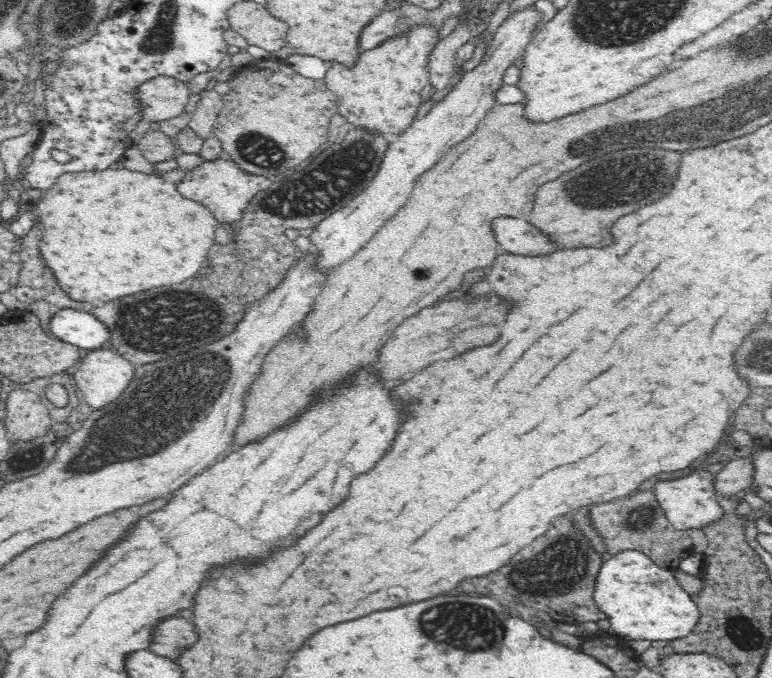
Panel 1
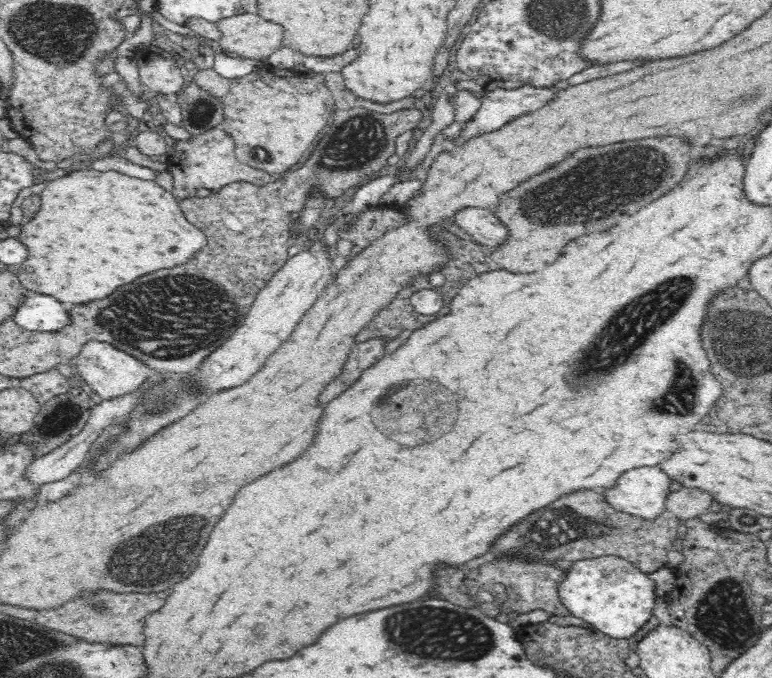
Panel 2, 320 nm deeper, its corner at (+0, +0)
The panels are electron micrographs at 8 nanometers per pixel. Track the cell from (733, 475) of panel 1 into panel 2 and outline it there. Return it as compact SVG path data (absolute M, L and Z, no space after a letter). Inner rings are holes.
M682 486L682 490L674 491L668 496L666 510L686 521L702 514L714 500L714 495L708 491Z

